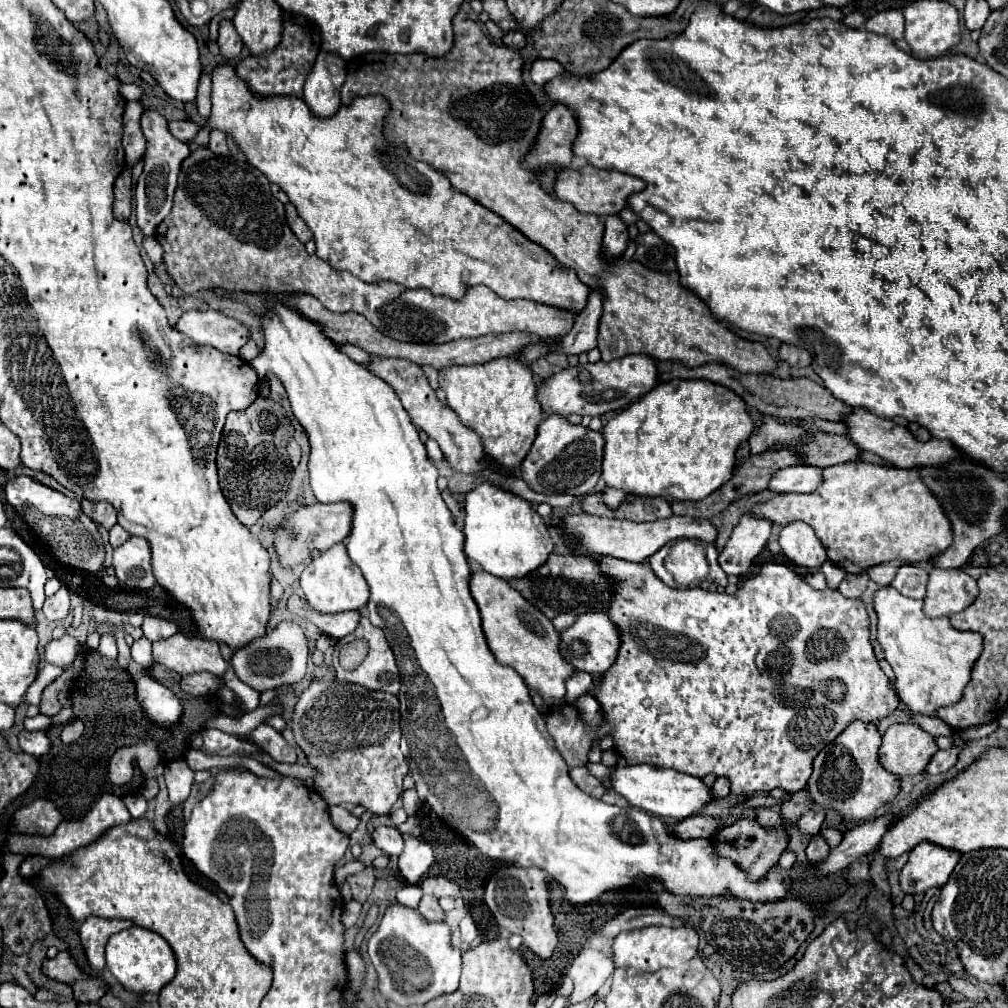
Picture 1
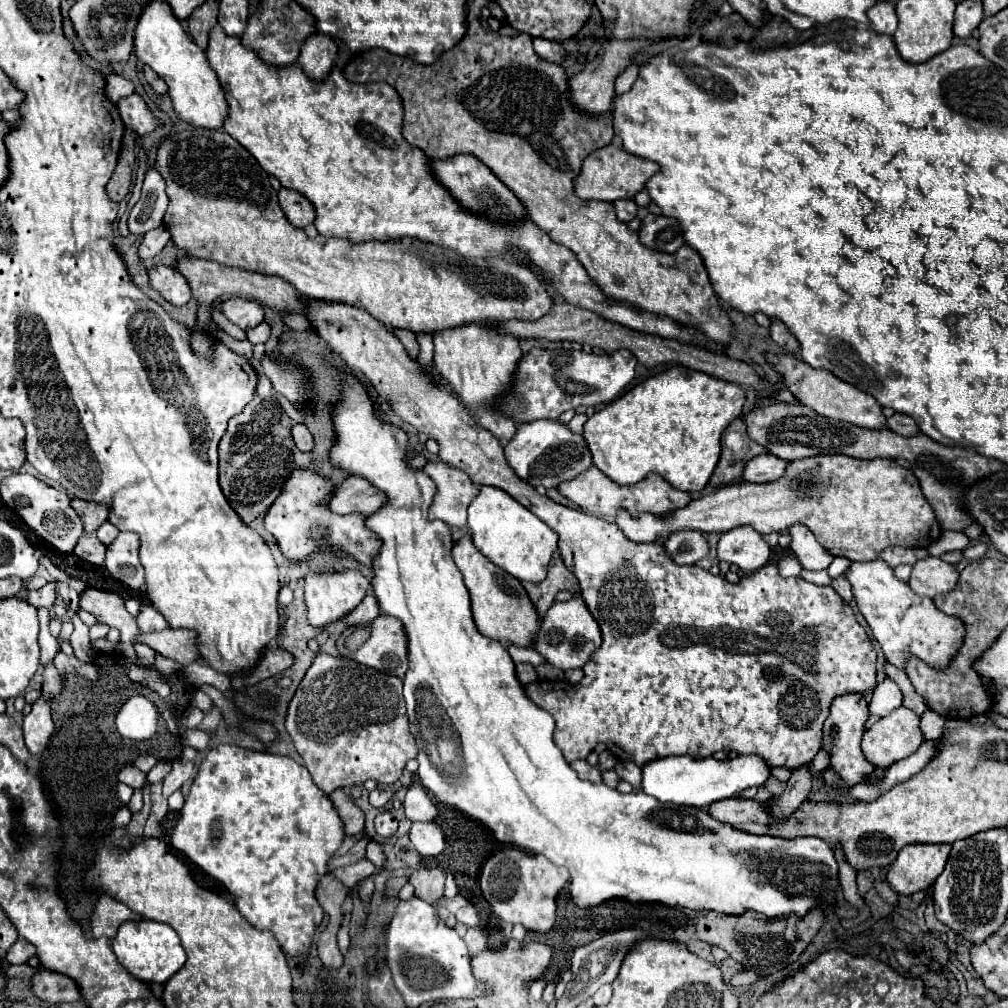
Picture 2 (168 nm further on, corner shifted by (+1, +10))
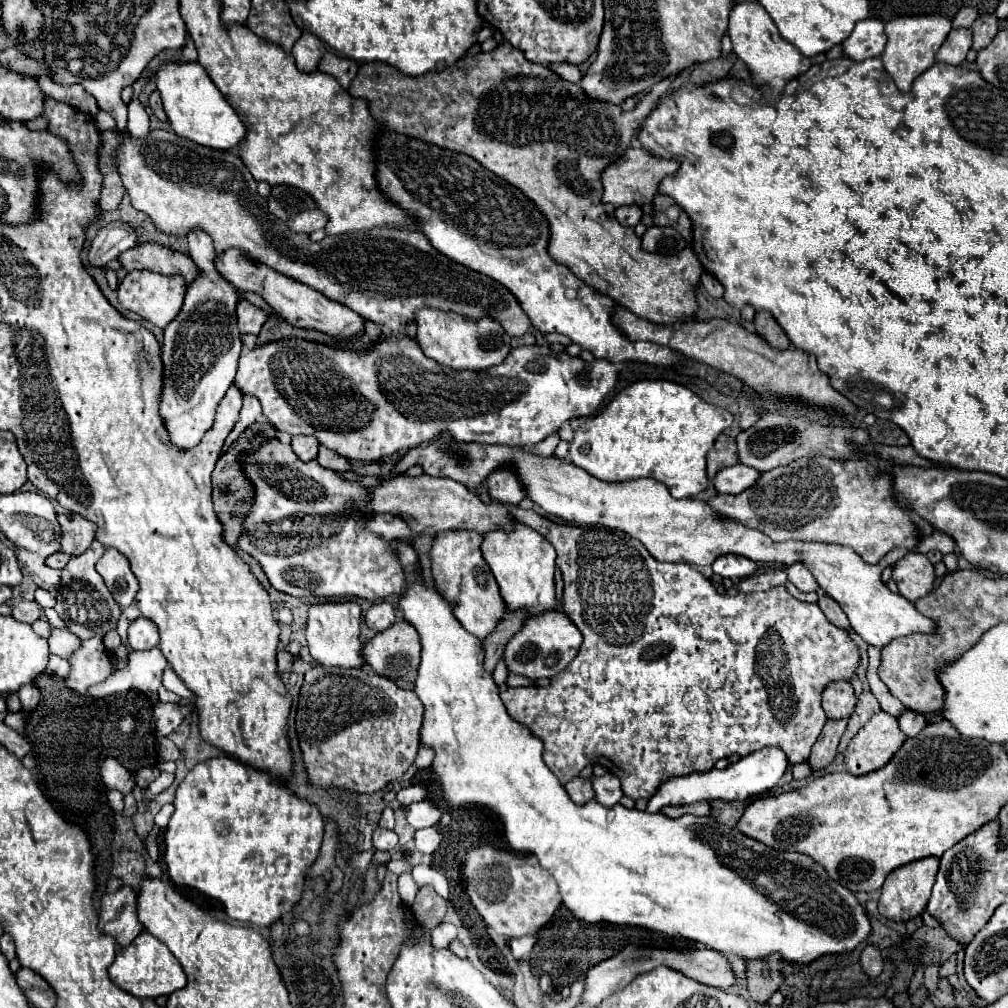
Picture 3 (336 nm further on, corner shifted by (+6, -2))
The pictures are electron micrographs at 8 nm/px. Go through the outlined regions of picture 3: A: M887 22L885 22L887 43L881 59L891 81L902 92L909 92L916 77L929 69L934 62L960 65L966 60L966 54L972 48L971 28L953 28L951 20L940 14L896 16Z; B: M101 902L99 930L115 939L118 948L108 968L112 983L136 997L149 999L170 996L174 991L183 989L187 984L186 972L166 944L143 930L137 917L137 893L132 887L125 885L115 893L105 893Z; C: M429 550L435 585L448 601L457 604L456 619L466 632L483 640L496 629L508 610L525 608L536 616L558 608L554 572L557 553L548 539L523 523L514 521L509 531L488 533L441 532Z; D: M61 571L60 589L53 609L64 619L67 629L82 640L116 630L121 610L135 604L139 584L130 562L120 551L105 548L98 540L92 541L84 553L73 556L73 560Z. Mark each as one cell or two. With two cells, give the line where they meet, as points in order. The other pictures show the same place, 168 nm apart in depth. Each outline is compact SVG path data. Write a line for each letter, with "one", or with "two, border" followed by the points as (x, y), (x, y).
A: two, border (953, 28), (937, 49), (935, 61)
B: two, border (143, 930), (128, 944), (118, 949)
C: two, border (483, 534), (479, 544), (482, 558), (489, 566), (498, 583), (499, 593), (509, 609)
D: two, border (106, 548), (96, 562), (95, 569), (111, 596), (122, 608)

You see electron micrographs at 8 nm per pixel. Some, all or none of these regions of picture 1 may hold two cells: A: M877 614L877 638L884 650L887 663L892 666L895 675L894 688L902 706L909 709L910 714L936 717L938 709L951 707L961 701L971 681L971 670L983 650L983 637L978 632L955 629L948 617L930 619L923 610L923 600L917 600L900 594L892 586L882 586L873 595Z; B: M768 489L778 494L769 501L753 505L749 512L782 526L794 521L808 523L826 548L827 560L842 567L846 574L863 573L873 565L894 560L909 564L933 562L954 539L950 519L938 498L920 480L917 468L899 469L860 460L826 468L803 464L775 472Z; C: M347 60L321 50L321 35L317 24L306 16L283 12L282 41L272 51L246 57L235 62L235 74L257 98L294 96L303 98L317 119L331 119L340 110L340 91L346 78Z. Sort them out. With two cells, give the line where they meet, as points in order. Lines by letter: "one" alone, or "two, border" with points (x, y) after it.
A: one
B: two, border (824, 468), (821, 484), (816, 490), (808, 493), (782, 492), (778, 494)
C: two, border (321, 50), (305, 78), (302, 89), (303, 97)

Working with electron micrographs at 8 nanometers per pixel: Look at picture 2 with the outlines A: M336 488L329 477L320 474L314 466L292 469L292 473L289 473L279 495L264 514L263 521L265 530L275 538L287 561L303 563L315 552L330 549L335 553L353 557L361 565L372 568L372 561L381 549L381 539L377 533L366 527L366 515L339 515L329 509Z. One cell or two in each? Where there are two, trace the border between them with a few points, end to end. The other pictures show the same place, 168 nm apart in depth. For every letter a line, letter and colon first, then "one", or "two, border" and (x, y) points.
A: one

